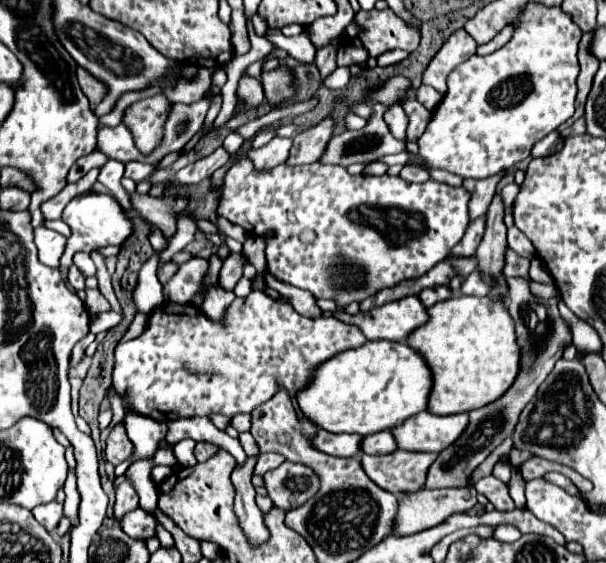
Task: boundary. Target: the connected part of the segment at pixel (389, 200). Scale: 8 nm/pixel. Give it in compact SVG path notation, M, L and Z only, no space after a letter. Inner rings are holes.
M244 158L224 176L218 216L266 240L268 270L276 280L308 290L316 298L334 298L340 306L348 306L354 300L362 302L386 286L394 286L406 278L418 278L444 260L468 228L468 202L470 194L464 186L448 186L436 180L412 184L388 174L352 176L342 166L326 166L320 162L306 166L280 164L272 170L256 170ZM306 230L314 232L312 242L302 242L302 232Z

